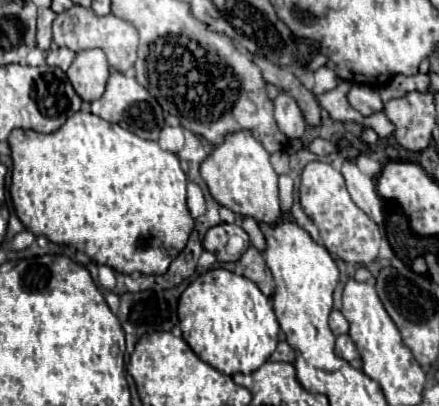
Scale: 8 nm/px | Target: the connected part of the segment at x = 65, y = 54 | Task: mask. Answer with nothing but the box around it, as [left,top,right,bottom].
[47,47,75,71]

